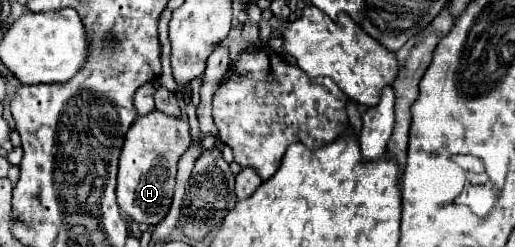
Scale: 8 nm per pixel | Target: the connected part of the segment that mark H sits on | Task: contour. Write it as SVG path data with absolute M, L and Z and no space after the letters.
M158 110L138 116L124 136L124 148L118 162L118 186L116 198L118 206L136 222L152 226L158 224L172 202L172 192L176 184L176 164L180 156L190 146L188 120L172 118Z

